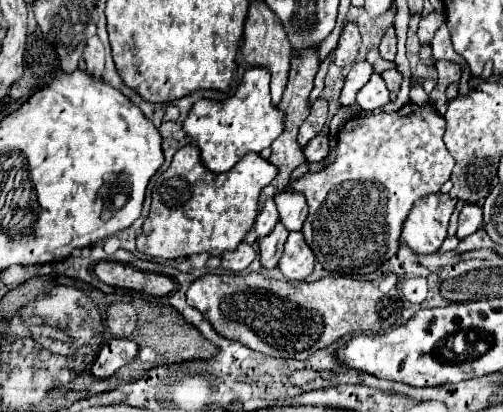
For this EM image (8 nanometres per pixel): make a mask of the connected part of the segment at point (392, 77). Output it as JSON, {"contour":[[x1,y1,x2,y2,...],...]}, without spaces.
{"contour":[[390,69,390,71,384,71,381,74,384,77,384,81,388,83,388,89,392,91,392,93,398,93,400,91,400,85,402,85,402,75,396,71,396,69]]}

